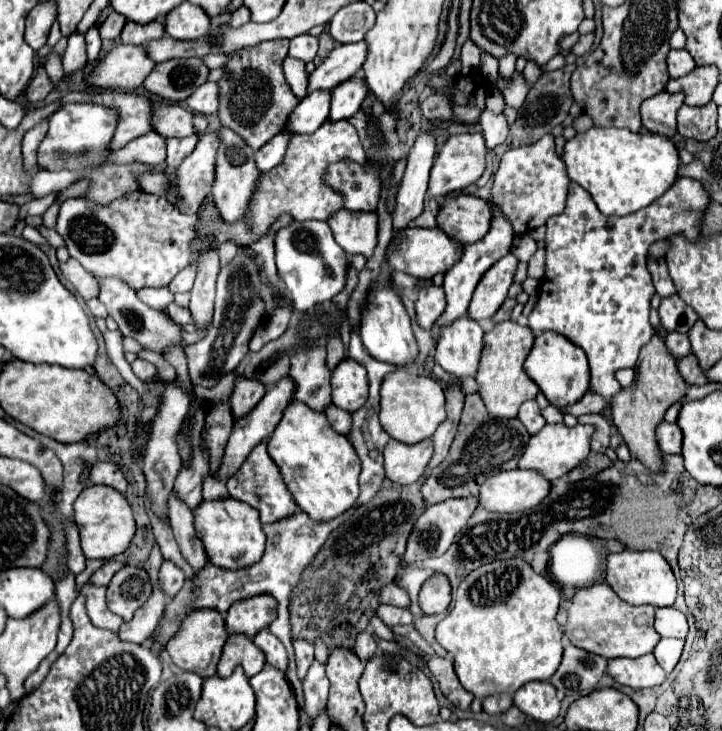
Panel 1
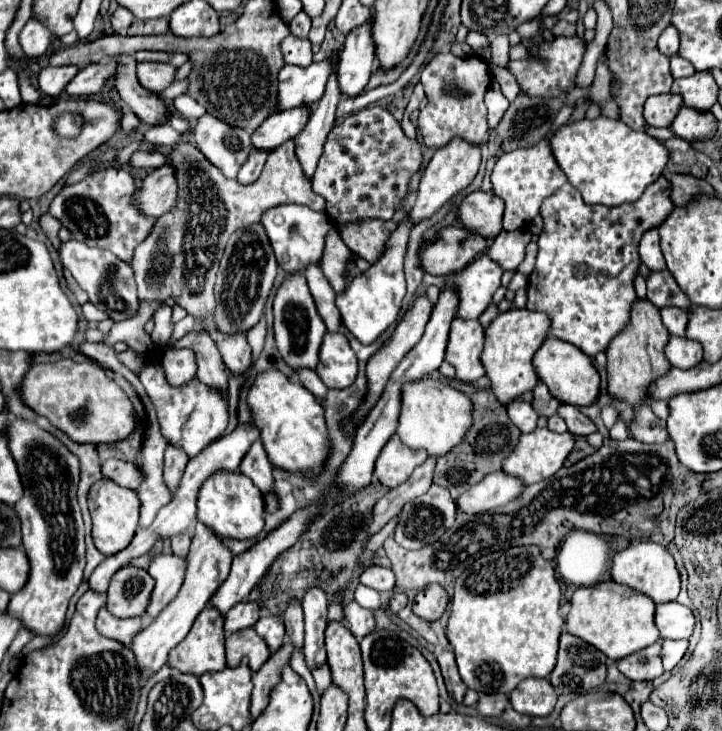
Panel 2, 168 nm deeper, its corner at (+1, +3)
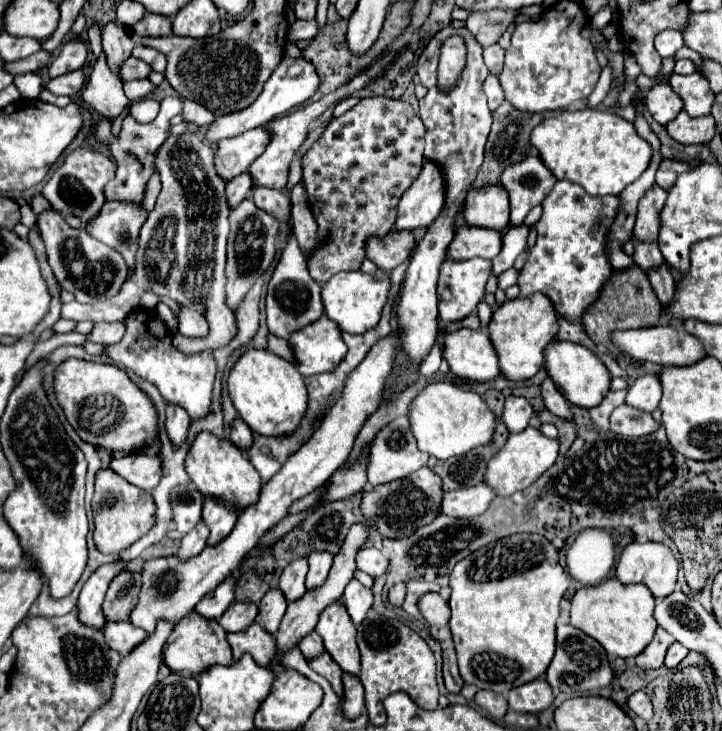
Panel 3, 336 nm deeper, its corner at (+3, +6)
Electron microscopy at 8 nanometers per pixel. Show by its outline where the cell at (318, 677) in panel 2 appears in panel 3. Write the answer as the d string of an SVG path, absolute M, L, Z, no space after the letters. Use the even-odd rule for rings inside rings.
M314 630L298 642L298 648L302 650L302 654L304 654L306 658L314 658L316 654L320 654L320 650L324 650L324 646L322 646L322 638L320 638Z

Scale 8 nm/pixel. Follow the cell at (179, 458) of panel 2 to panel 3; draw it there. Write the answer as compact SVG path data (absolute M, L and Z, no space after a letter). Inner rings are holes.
M168 404L166 408L166 430L172 442L178 446L186 440L186 430L190 424L188 412L180 404Z

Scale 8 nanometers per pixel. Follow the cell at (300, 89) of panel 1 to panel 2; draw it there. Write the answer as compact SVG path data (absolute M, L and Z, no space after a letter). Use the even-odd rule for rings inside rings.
M288 35L280 45L282 55L284 55L284 63L308 67L312 63L312 49L310 47L312 47L312 43L308 39Z

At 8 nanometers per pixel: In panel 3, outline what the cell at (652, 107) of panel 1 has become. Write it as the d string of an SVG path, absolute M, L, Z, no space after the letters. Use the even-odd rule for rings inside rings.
M656 84L646 94L646 108L654 116L658 124L668 124L682 112L682 98L668 86L668 84Z

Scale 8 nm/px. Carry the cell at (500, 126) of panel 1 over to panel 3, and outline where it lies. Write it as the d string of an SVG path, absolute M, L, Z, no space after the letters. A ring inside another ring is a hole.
M490 74L490 76L486 78L486 82L484 82L484 94L486 94L486 98L488 98L490 110L496 110L496 108L504 102L504 90L502 90L502 86L500 86L500 82L498 82L498 76Z

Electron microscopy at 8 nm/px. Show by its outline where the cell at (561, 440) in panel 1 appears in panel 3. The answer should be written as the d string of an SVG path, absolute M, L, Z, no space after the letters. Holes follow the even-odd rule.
M526 428L520 434L510 434L502 450L488 462L484 482L496 490L498 496L512 496L514 492L520 492L528 486L532 486L558 458L558 442L552 438L546 438L536 428Z

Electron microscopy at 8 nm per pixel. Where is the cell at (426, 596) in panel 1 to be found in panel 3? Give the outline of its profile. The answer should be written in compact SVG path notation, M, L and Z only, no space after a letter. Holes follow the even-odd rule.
M426 594L426 596L422 596L418 606L420 606L422 616L430 624L432 638L436 638L438 642L450 640L452 632L448 628L448 620L450 620L450 606L448 606L448 602L440 594Z

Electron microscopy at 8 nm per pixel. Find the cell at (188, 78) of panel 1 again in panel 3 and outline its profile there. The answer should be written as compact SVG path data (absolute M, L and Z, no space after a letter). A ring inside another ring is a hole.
M130 56L122 66L120 66L120 80L128 82L128 80L140 80L140 78L148 78L150 74L150 66L146 62L140 62L138 58Z

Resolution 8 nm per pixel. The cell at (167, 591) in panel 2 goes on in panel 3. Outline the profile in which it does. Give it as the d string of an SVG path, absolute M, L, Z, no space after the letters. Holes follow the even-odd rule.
M200 520L184 538L182 538L182 546L180 546L180 552L176 554L178 558L192 558L196 554L200 554L206 546L206 540L208 540L208 528L206 524Z

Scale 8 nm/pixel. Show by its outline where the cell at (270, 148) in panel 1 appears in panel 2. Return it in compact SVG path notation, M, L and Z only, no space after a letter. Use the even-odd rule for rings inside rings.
M254 149L250 153L248 161L242 165L242 169L238 173L238 181L240 183L252 183L252 181L256 181L260 177L260 173L262 173L262 167L264 167L266 159L268 159L268 153L270 151L266 151L266 149Z

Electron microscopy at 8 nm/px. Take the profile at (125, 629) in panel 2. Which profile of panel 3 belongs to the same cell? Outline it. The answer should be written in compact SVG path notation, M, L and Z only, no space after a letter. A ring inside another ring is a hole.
M106 622L104 626L104 638L106 644L116 650L120 656L128 656L148 634L144 630L132 626L130 622Z

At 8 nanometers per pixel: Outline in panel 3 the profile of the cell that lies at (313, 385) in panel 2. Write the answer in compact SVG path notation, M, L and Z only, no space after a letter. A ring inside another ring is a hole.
M268 334L268 348L274 352L274 354L280 354L282 358L288 358L292 360L292 350L288 350L288 342L284 338L278 338L274 334Z

